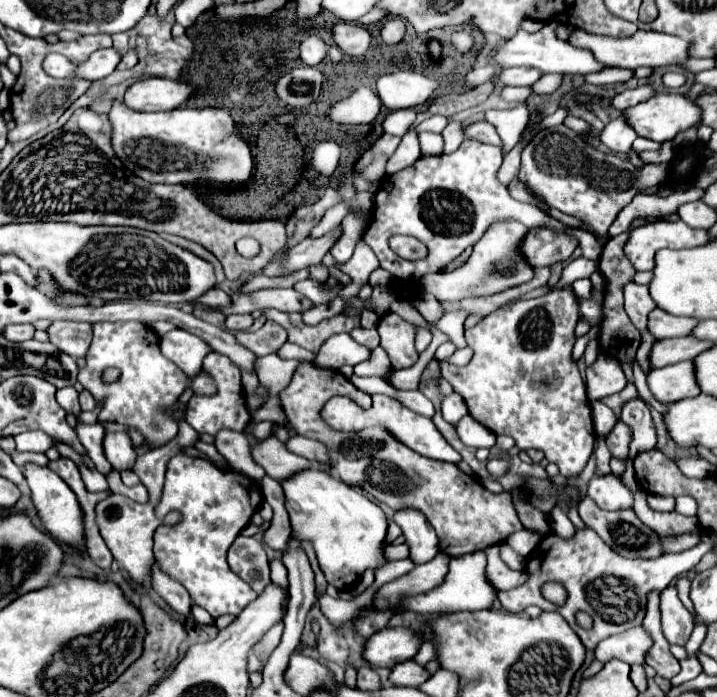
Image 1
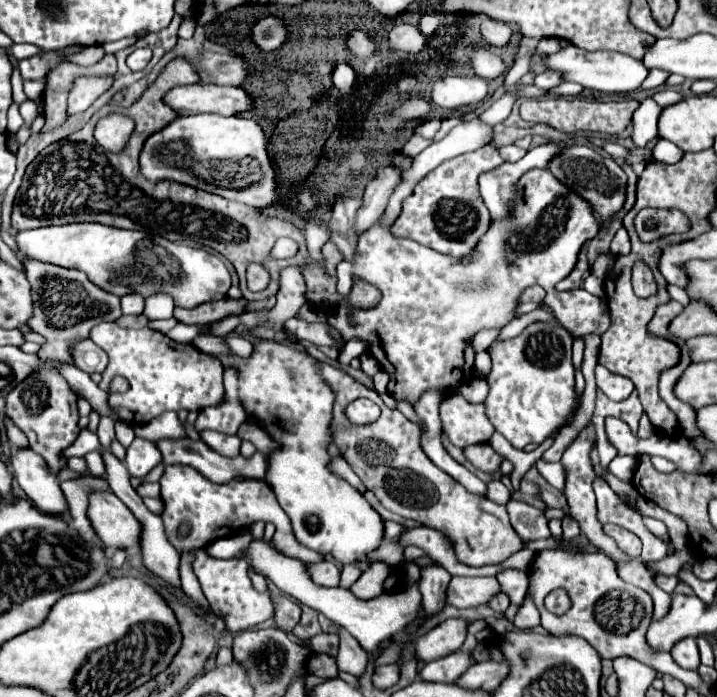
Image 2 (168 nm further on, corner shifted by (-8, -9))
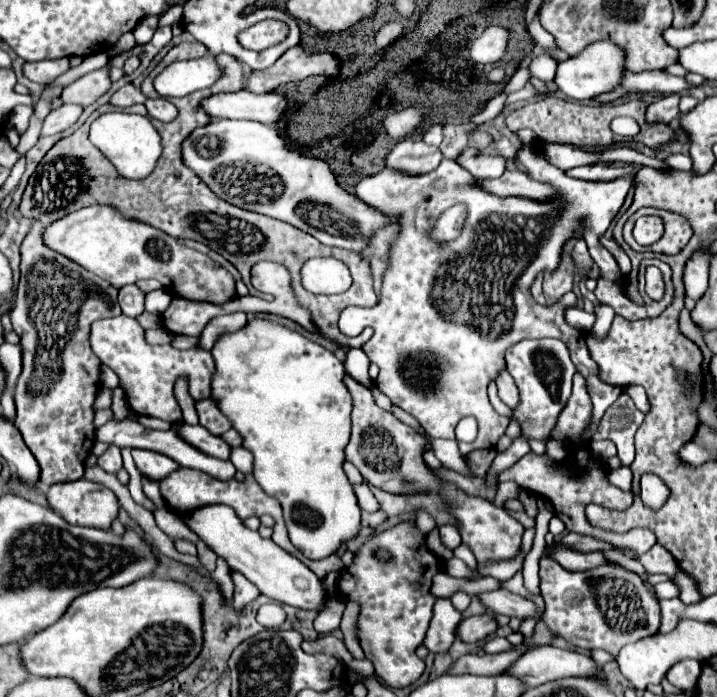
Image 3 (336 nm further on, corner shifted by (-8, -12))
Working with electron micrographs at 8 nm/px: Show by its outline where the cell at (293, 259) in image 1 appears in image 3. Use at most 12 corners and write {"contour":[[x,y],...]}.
{"contour":[[406,138],[384,166],[410,176],[432,172],[442,154],[436,146]]}

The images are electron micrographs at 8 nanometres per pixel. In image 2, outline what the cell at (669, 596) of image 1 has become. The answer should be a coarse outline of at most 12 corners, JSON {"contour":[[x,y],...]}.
{"contour":[[696,639],[676,643],[670,653],[682,669],[696,671]]}

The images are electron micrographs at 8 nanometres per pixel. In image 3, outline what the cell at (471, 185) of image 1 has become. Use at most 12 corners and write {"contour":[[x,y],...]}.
{"contour":[[464,204],[444,210],[436,218],[432,240],[450,242],[464,230]]}

